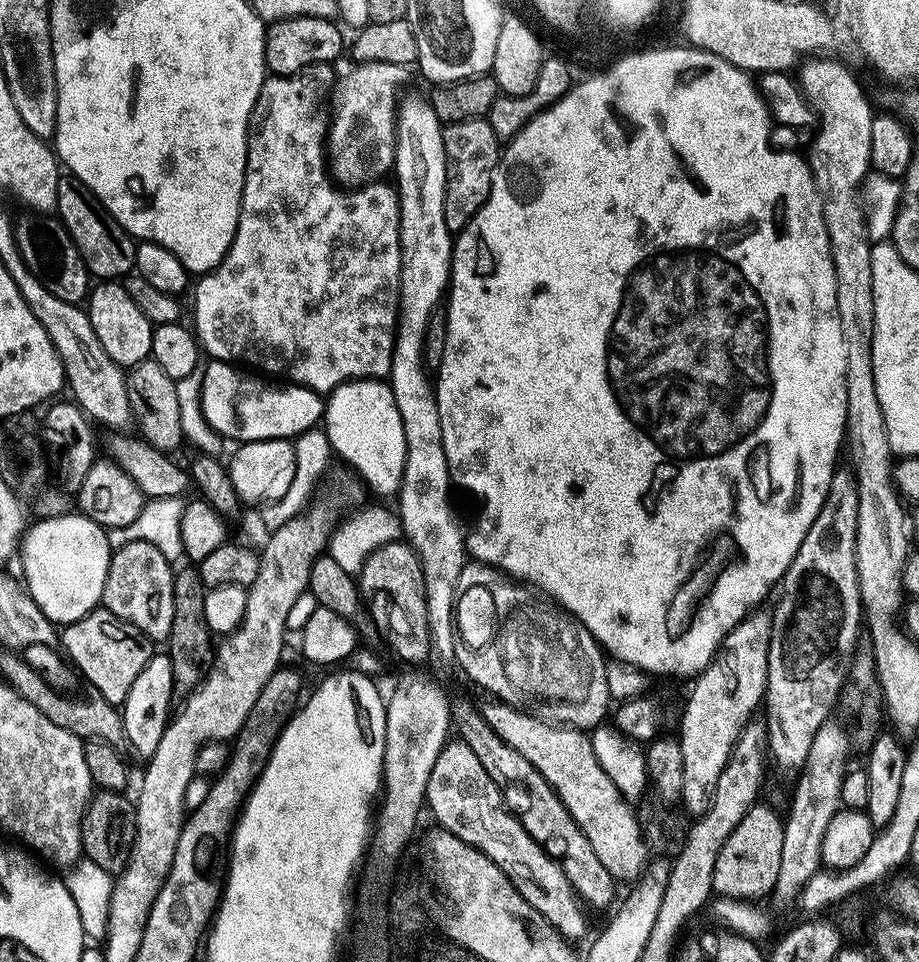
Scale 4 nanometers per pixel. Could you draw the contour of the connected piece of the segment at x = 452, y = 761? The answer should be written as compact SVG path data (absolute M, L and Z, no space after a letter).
M459 738L444 744L440 751L440 757L436 759L436 765L432 767L432 772L428 776L426 808L427 811L432 811L433 818L440 823L437 825L443 831L457 836L459 840L494 862L506 874L519 893L551 922L564 939L575 942L575 940L587 938L588 916L580 909L582 900L567 880L562 864L551 859L543 847L526 832L518 817L507 806L505 793L494 784L490 775L486 774L485 768L481 762L478 762L478 757L470 750L470 746L464 744Z

